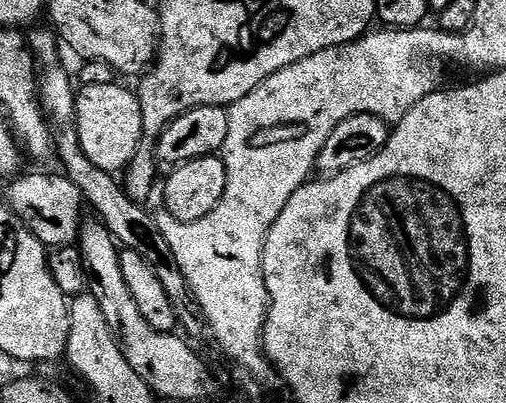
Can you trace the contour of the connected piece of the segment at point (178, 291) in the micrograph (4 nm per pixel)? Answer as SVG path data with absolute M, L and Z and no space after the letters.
M50 28L39 29L35 34L30 34L29 44L31 53L35 56L38 68L41 70L39 75L39 102L43 108L43 113L47 116L47 126L49 127L49 135L51 136L51 144L53 146L54 156L59 156L62 172L72 181L81 191L84 202L88 206L95 208L94 216L102 221L105 228L114 235L116 242L123 249L129 251L137 251L137 255L141 255L141 259L145 259L145 263L149 263L149 267L153 267L153 271L157 275L157 279L161 283L161 287L165 291L165 295L169 299L169 303L175 312L176 322L180 326L184 325L191 333L204 332L205 322L203 313L199 310L199 305L195 301L191 288L187 285L185 275L181 275L181 271L177 267L177 259L173 259L173 251L169 251L169 243L165 243L165 239L161 236L161 231L157 231L157 223L154 216L143 210L144 206L128 195L126 188L122 184L119 185L112 174L101 171L101 167L93 167L93 163L89 163L89 155L85 155L85 151L81 147L81 139L77 131L77 115L75 114L75 98L77 96L76 86L73 84L73 77L66 73L59 66L59 49L61 50L61 41L58 36Z

